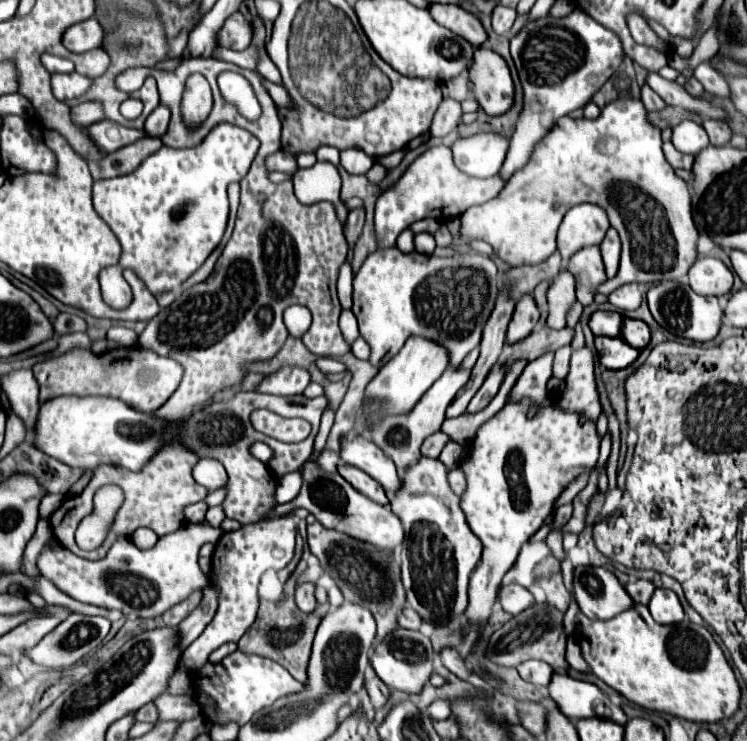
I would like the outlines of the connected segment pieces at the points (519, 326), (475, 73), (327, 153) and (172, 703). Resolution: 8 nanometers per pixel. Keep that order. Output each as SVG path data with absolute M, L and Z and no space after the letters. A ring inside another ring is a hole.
M524 294L518 304L516 304L516 310L514 310L514 316L508 324L508 336L506 336L506 342L508 344L514 344L518 340L522 340L524 336L528 336L534 326L538 324L538 318L540 318L540 312L536 308L536 302L530 294Z
M478 46L474 50L474 64L470 64L470 86L478 106L490 114L504 114L514 100L514 84L510 70L502 56Z
M320 146L316 150L316 158L320 162L330 162L330 164L338 166L340 164L340 150L338 148L332 148L332 146Z
M164 692L154 700L154 704L160 710L160 720L190 720L200 714L200 706L192 696L170 696Z

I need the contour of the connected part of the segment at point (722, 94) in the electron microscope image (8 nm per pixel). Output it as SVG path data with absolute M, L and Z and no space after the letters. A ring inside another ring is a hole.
M708 62L698 64L696 70L694 70L694 76L702 82L704 90L706 90L710 96L714 96L714 98L718 98L718 100L730 98L730 86L728 86L726 78L724 78L722 74L718 74L714 68L710 68Z

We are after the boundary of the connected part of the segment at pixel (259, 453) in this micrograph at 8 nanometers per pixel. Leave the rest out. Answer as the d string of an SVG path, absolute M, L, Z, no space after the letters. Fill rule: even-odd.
M254 442L254 444L250 446L250 452L252 452L252 456L260 458L262 462L268 462L268 460L272 458L272 450L270 450L266 444L262 444L262 442Z

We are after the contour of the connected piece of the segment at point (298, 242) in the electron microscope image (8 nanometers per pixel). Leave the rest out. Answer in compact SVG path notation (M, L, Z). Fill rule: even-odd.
M188 58L174 72L152 70L150 72L160 90L160 104L170 108L170 126L162 136L162 142L172 148L198 146L198 140L220 122L240 126L260 140L260 150L250 166L250 172L240 180L242 202L234 232L220 254L214 272L200 284L184 290L176 302L160 310L138 336L142 348L152 348L156 354L174 358L184 366L182 384L166 406L158 408L154 416L166 420L166 424L180 424L188 420L198 408L210 404L212 396L220 390L236 386L244 380L244 366L258 360L270 360L278 354L289 335L282 314L292 304L302 304L312 312L312 326L302 336L304 346L316 356L338 358L350 350L338 328L340 302L336 296L338 270L346 260L348 244L342 236L342 222L336 216L336 208L330 202L318 202L304 206L296 200L292 181L272 184L264 168L264 158L280 150L280 120L274 100L262 86L262 76L254 70L242 70L236 64L206 58ZM232 70L246 76L254 88L254 94L262 106L264 122L248 122L236 112L232 104L224 104L216 78L220 72ZM200 72L212 86L214 108L208 120L198 130L188 130L180 120L180 98L184 82L190 74Z

